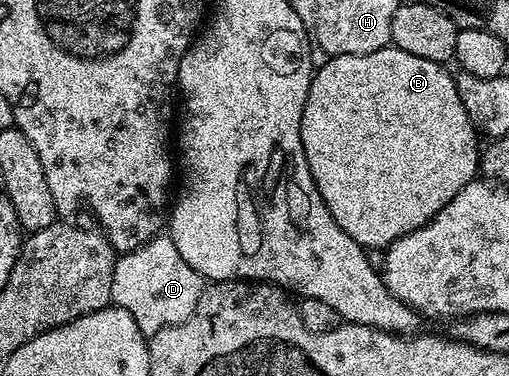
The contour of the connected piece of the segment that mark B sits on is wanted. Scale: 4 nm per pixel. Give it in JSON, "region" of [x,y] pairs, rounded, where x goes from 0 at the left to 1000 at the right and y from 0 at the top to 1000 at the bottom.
{"region":[[[770,120],[745,130],[737,141],[711,146],[656,146],[637,160],[640,168],[621,181],[607,229],[607,255],[591,303],[591,372],[603,418],[603,439],[611,449],[611,471],[658,588],[697,644],[719,662],[749,657],[760,662],[778,636],[821,614],[864,566],[910,492],[923,487],[941,465],[941,351],[929,335],[929,314],[917,301],[910,269],[902,258],[896,207],[874,191],[876,181],[855,162],[839,162],[831,152],[807,152],[807,141],[792,141],[792,130]]]}

